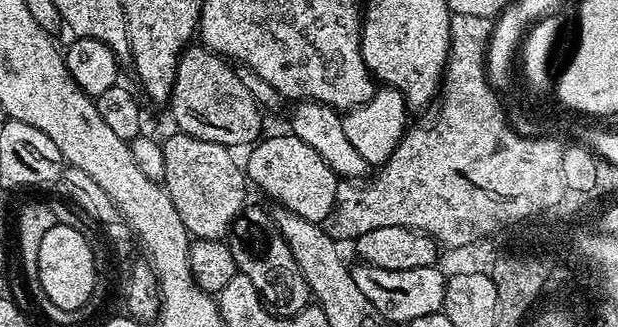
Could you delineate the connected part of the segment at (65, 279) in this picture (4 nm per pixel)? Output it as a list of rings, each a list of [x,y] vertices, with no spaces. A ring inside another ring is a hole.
[[[57,224],[50,228],[42,240],[38,252],[40,287],[49,299],[65,311],[82,310],[91,305],[91,296],[97,290],[97,274],[94,267],[93,251],[88,234],[73,227]]]

